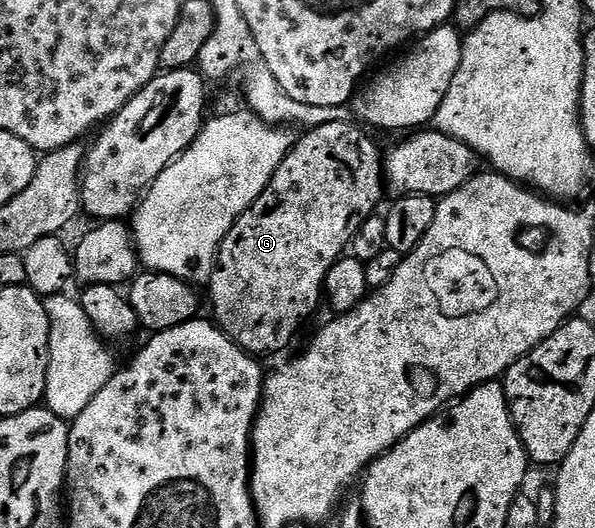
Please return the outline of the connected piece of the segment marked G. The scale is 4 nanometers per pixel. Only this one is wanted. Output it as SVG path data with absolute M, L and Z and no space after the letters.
M356 122L331 123L308 128L303 134L305 136L302 139L298 138L293 146L289 148L287 157L283 157L279 169L275 169L275 177L271 177L267 189L263 189L261 196L237 218L235 225L222 241L220 249L217 250L217 261L213 265L213 276L207 286L209 299L213 302L214 316L212 315L212 318L230 339L235 340L250 355L254 357L273 355L276 351L283 350L296 337L301 322L317 306L322 306L325 278L331 269L331 265L335 265L335 261L346 254L355 229L359 229L359 225L363 225L363 221L367 221L367 217L374 215L380 208L377 206L381 203L381 187L383 191L383 151L382 148L377 148L376 141L368 133L370 134L364 126L358 125Z

